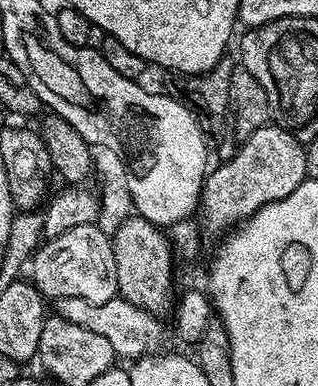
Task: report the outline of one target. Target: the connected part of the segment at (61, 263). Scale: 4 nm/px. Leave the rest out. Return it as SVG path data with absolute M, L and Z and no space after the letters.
M95 223L77 225L77 229L61 233L61 237L47 239L30 260L30 271L30 282L35 284L47 301L61 297L81 297L81 301L104 303L119 294L111 240L108 232L103 232Z

